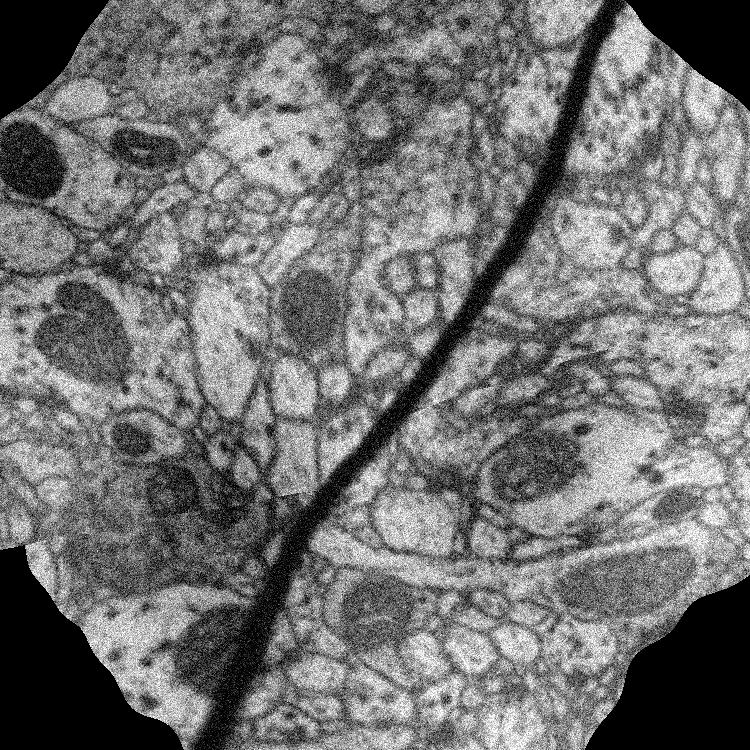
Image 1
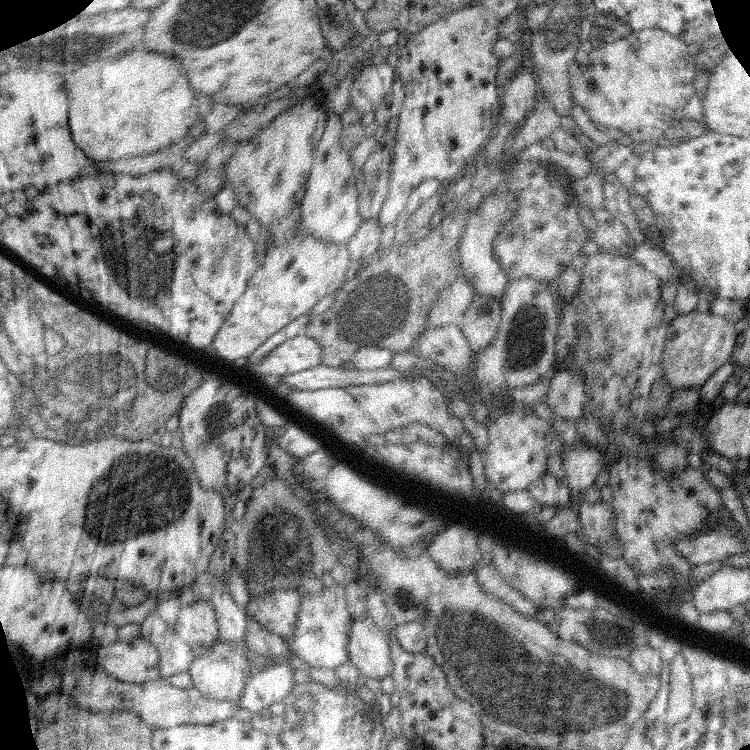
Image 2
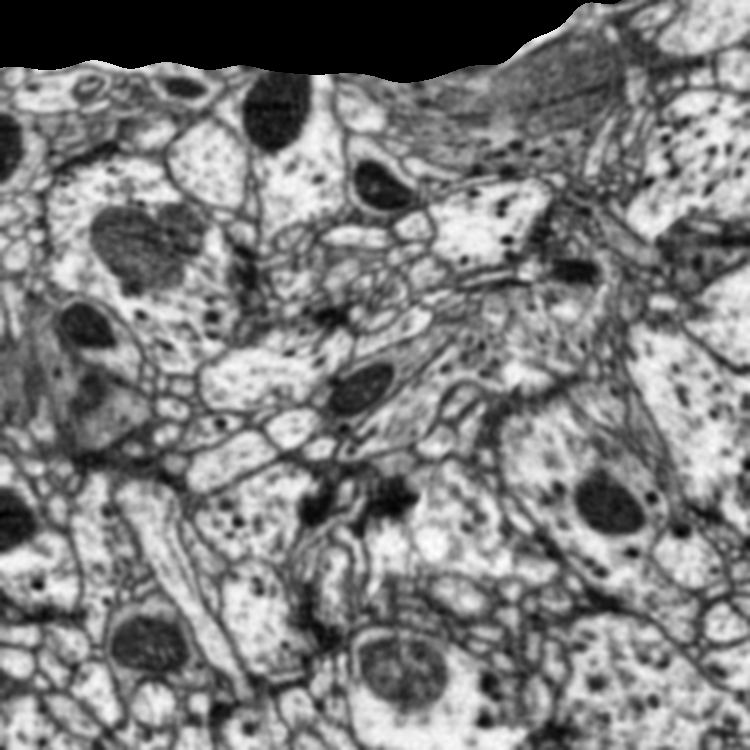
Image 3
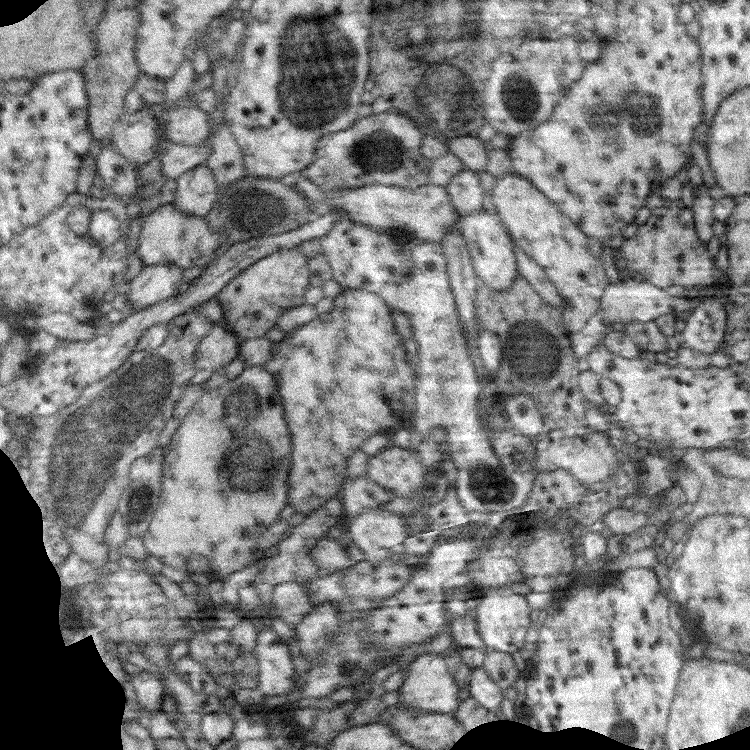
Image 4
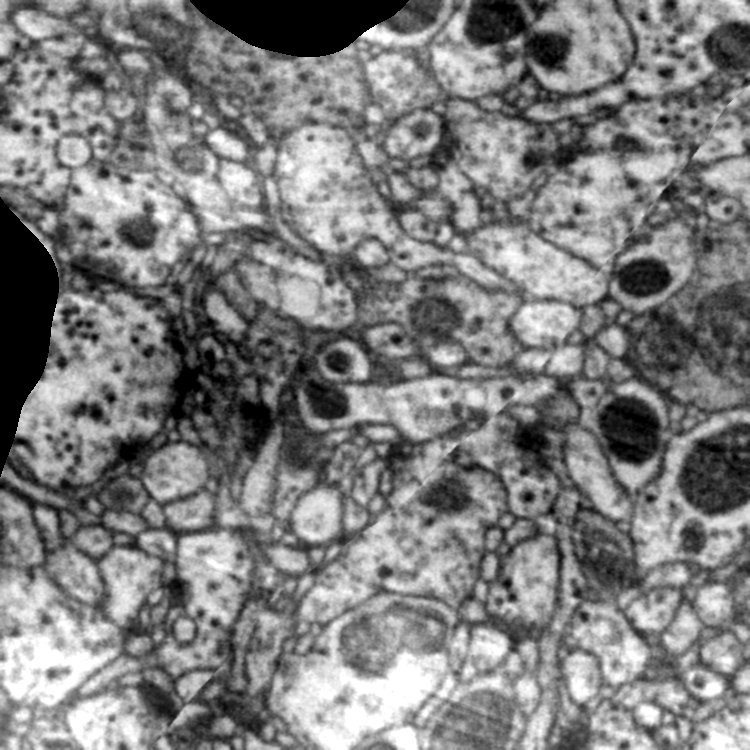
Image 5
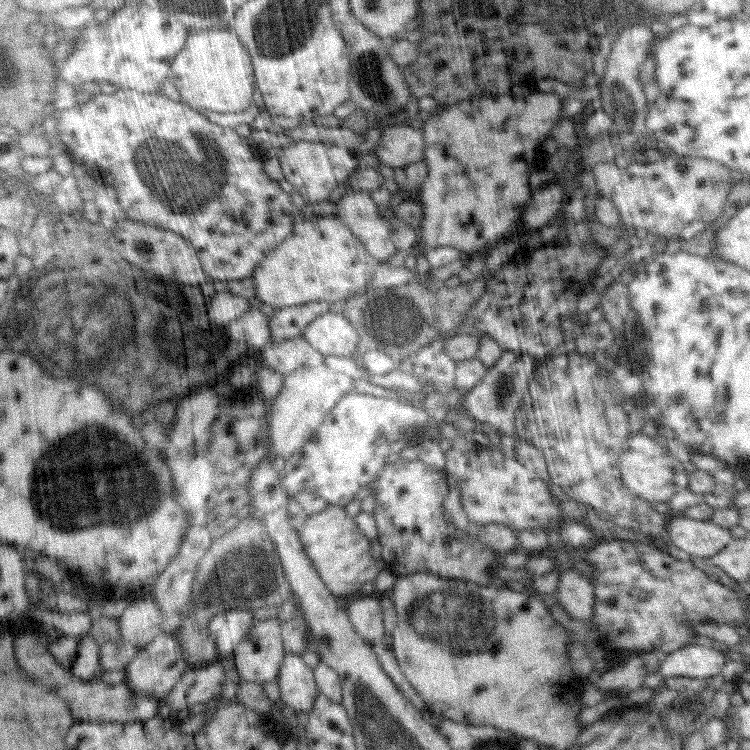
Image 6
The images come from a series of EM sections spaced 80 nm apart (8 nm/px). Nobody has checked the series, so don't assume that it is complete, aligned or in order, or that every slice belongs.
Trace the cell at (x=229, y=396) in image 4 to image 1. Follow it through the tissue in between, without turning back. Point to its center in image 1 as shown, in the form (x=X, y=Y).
(x=637, y=461)

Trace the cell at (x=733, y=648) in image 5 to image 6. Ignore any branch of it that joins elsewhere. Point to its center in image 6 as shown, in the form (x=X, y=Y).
(x=156, y=667)

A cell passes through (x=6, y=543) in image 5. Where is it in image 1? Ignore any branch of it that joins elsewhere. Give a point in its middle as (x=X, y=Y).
(x=705, y=88)

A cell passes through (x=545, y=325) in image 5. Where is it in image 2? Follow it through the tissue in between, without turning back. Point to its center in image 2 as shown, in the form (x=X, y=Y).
(x=299, y=354)

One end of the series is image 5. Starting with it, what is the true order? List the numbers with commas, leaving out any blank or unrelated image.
5, 4, 2, 6, 1, 3

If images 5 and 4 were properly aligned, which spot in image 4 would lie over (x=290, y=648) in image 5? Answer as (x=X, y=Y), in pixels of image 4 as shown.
(x=273, y=544)

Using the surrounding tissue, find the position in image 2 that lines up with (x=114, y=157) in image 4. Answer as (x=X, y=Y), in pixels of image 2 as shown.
(x=235, y=693)

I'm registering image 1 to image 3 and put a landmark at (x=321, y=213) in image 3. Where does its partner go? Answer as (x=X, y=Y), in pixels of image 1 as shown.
(x=132, y=200)

